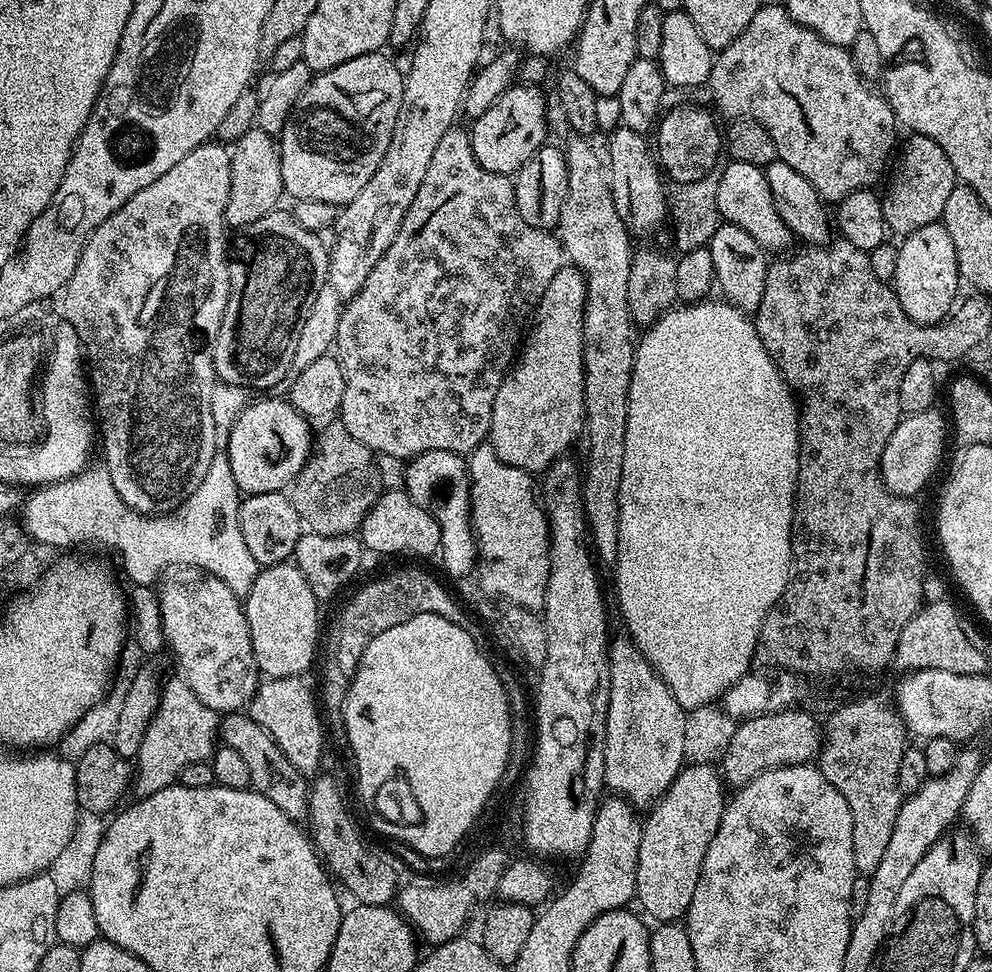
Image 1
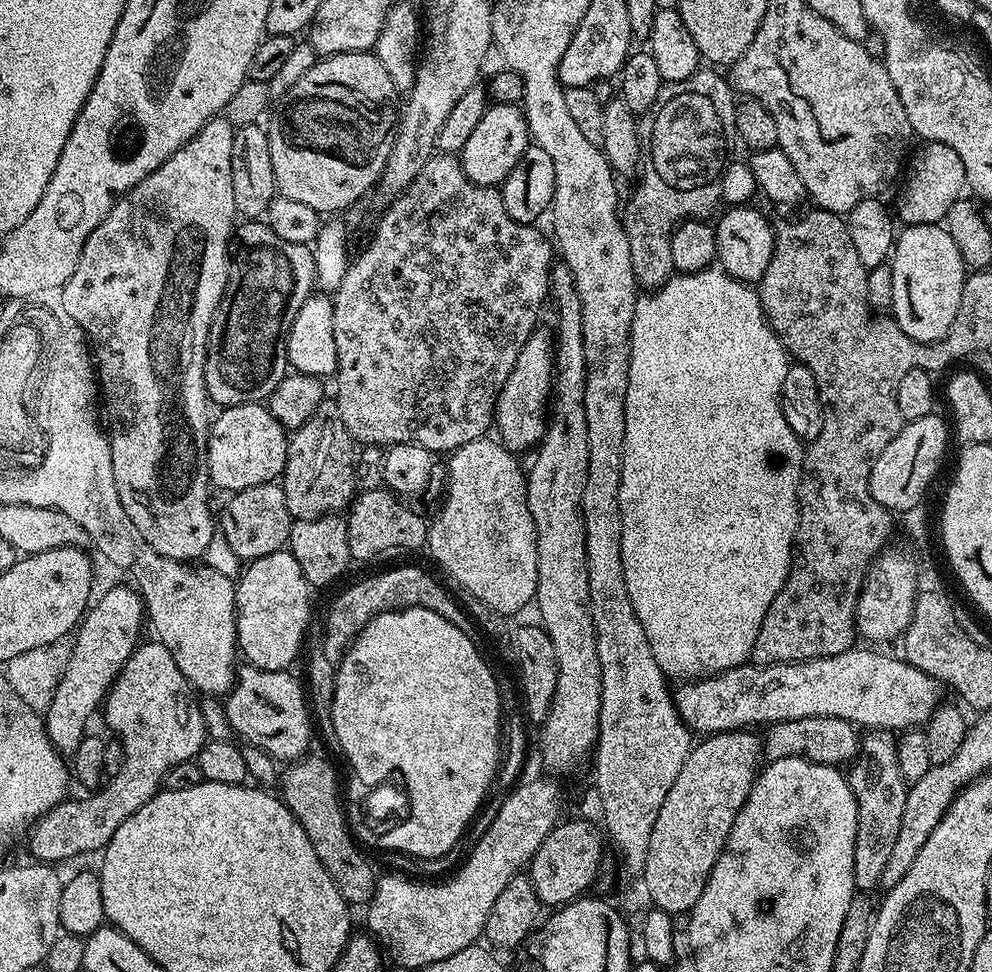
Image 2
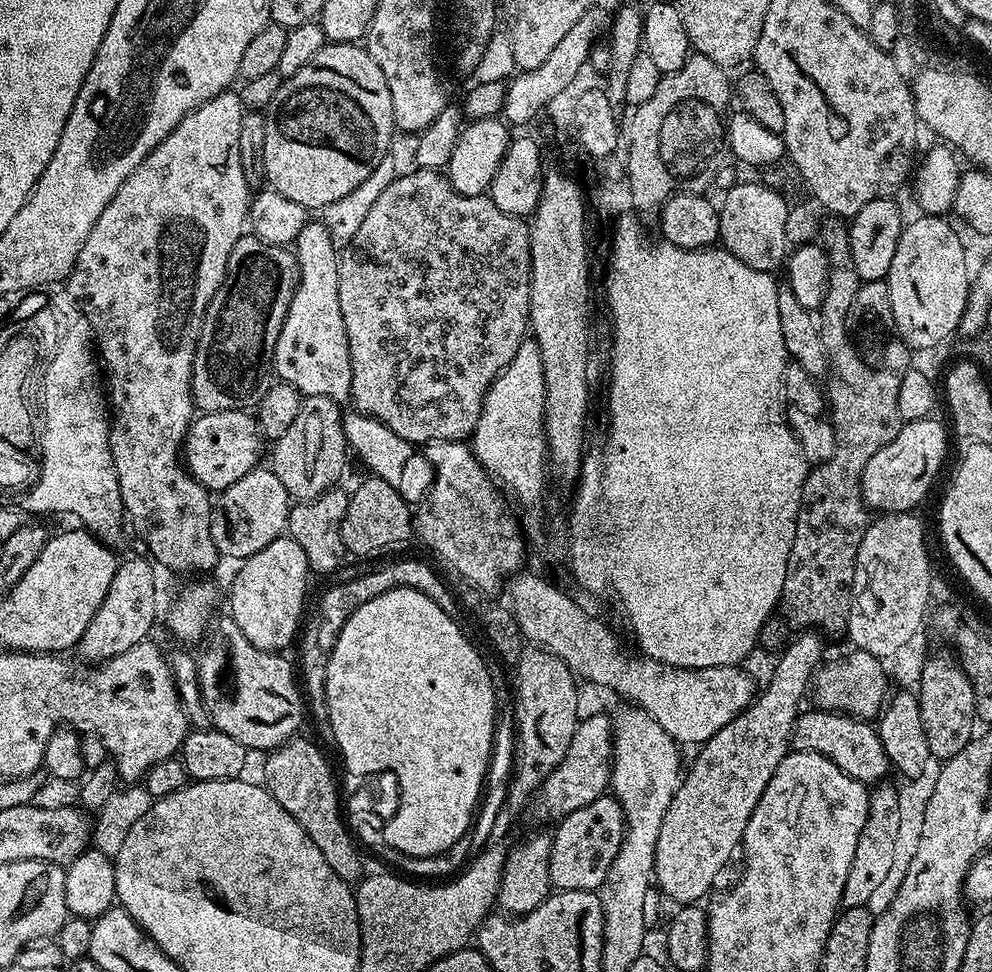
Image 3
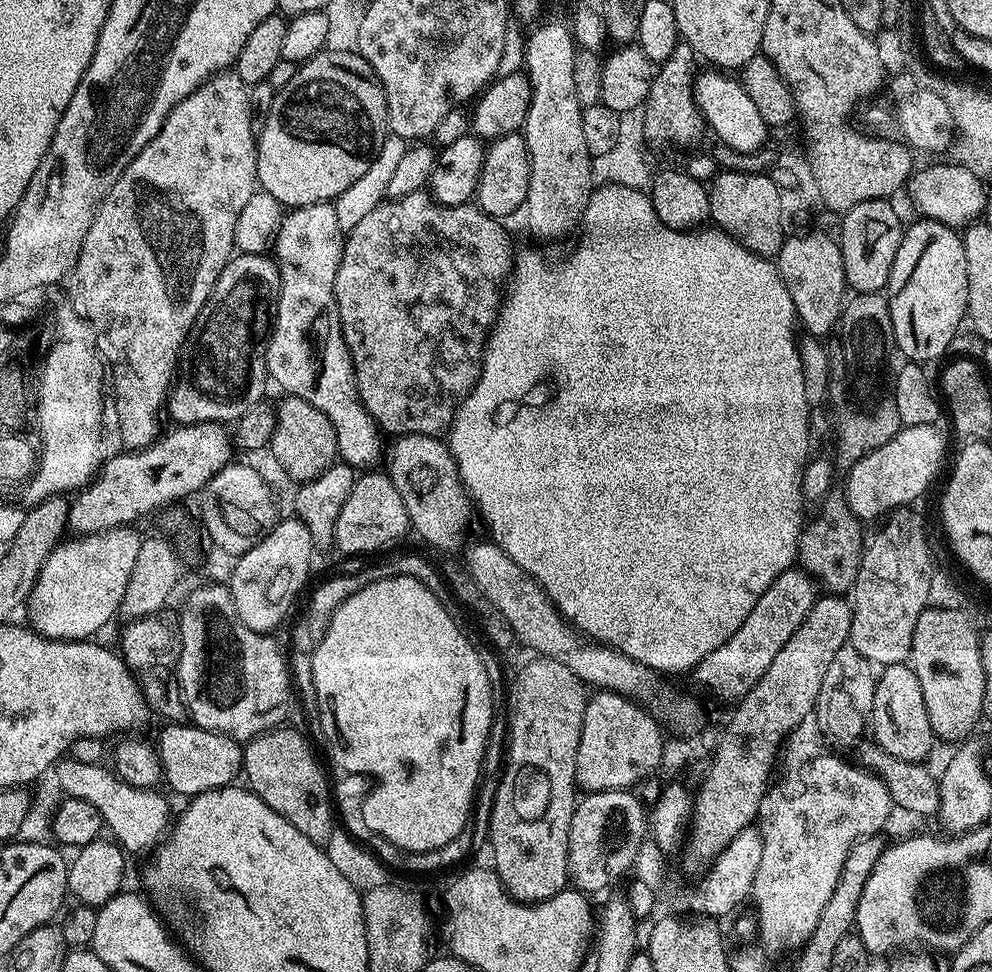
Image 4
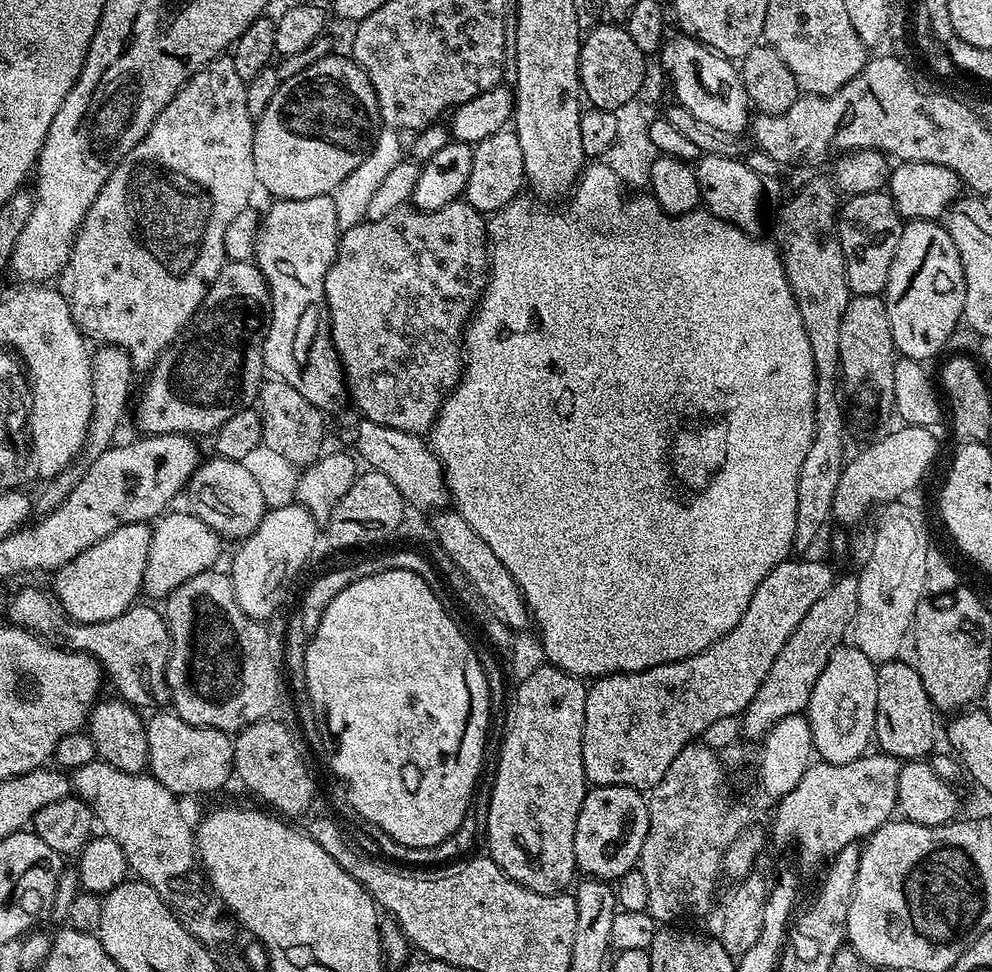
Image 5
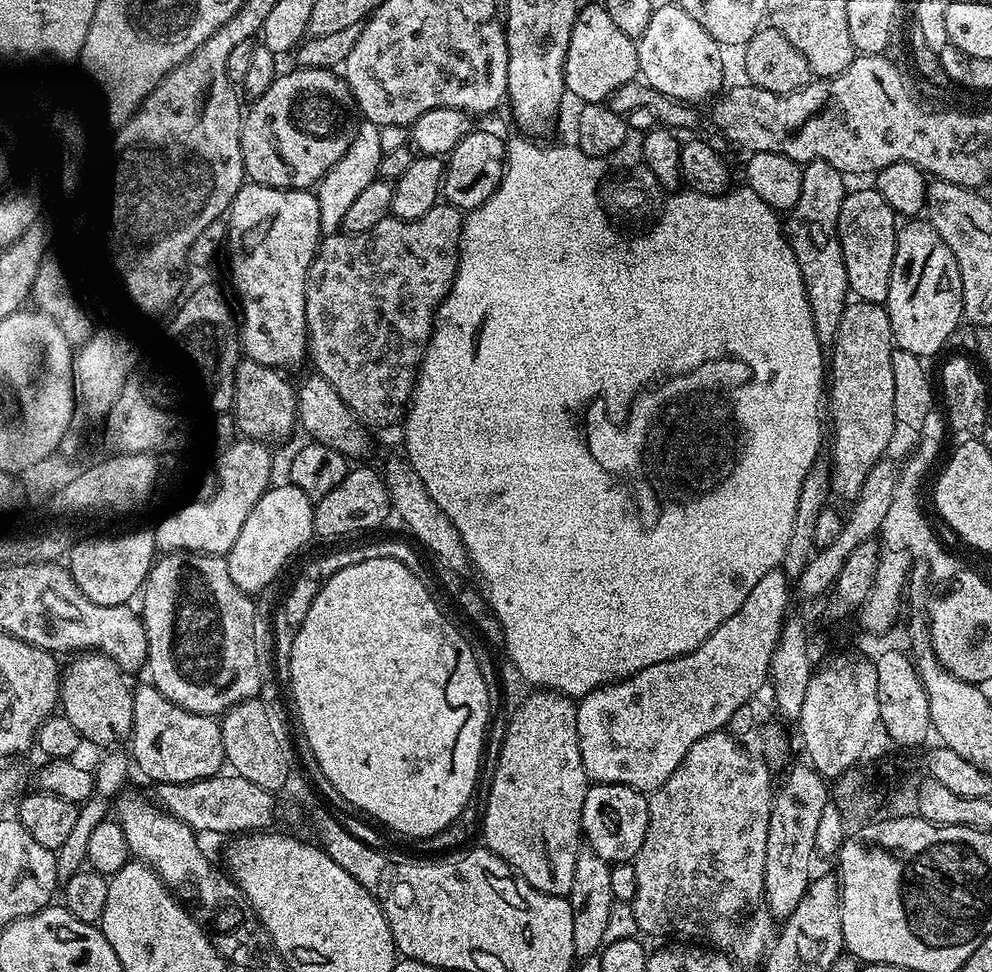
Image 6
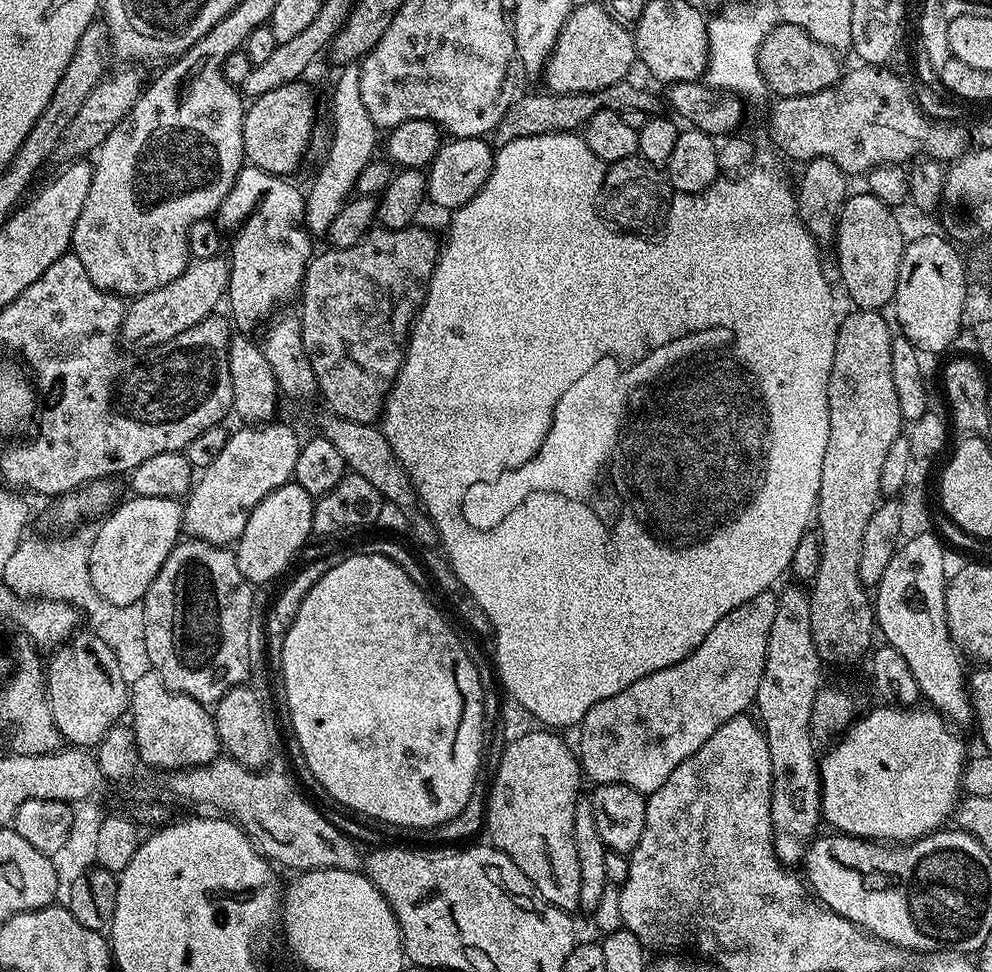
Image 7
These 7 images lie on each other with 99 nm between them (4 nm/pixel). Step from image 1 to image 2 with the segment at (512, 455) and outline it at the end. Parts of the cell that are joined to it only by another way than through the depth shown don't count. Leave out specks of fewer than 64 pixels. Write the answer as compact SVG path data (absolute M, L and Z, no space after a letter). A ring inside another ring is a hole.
M544 326L537 327L530 334L526 346L518 354L518 362L514 362L514 370L510 370L510 378L502 386L502 390L496 399L496 415L494 417L494 428L498 433L498 439L505 448L511 452L523 454L524 451L535 449L544 438L546 417L550 412L550 401L552 398L552 381L554 379L554 336Z

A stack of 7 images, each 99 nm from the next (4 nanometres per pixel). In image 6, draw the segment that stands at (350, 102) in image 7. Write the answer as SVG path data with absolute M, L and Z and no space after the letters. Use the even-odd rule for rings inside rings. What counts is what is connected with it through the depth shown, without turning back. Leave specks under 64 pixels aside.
M361 123L356 129L356 137L350 150L315 185L320 210L320 231L324 236L335 236L343 229L346 210L357 201L358 194L362 194L362 190L370 186L370 182L378 179L380 160L386 151L386 143L380 137L380 132L381 125Z

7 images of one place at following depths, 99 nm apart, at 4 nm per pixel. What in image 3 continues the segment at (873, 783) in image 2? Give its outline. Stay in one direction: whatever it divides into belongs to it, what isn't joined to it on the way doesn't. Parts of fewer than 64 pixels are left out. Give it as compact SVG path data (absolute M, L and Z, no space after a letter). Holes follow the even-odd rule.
M881 782L868 793L866 826L858 834L858 847L854 849L854 862L850 862L850 874L842 890L841 905L844 908L862 908L871 905L872 895L883 886L896 864L896 847L900 844L900 800L888 782Z

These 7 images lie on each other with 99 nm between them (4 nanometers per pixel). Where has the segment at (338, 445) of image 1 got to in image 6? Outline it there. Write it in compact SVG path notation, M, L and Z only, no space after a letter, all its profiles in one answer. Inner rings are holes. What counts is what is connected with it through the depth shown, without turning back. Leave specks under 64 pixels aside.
M245 359L237 369L234 415L236 427L247 439L284 440L298 428L298 392L283 371Z

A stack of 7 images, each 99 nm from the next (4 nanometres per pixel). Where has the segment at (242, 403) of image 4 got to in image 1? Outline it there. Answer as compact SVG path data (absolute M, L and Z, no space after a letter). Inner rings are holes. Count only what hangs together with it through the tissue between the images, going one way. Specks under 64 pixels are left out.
M284 211L271 212L249 224L246 229L248 241L240 248L240 260L233 259L228 265L228 305L212 348L212 357L217 377L223 383L239 388L272 388L284 375L287 377L292 372L296 334L300 331L302 317L328 279L329 245L324 245L317 233L302 227L291 211Z

